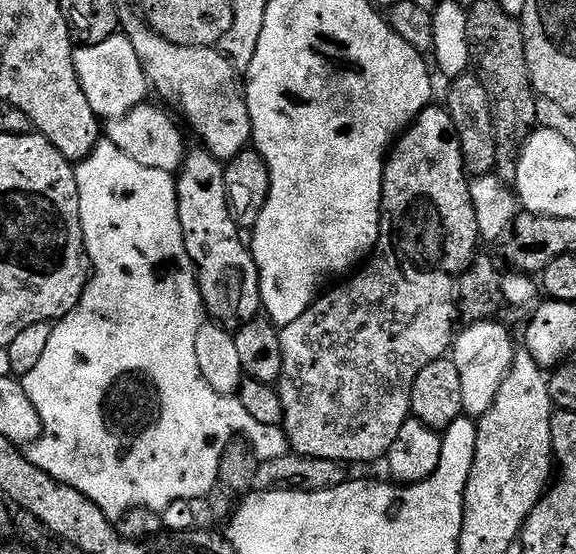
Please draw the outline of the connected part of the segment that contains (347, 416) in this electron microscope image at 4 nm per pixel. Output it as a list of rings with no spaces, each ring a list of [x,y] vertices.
[[[428,105],[411,126],[399,136],[393,150],[383,165],[383,200],[379,206],[379,239],[375,242],[373,254],[366,260],[367,268],[360,275],[352,274],[348,283],[335,287],[331,292],[320,294],[311,308],[293,325],[282,328],[278,332],[281,361],[277,390],[283,406],[283,432],[287,435],[287,446],[296,455],[328,459],[334,463],[350,465],[350,463],[371,463],[374,459],[382,460],[387,450],[397,441],[397,433],[401,433],[401,425],[405,425],[411,415],[411,390],[413,381],[417,381],[417,373],[425,369],[433,361],[444,358],[452,350],[453,336],[456,334],[457,308],[455,306],[455,285],[463,268],[471,262],[476,254],[475,246],[481,243],[477,217],[474,215],[473,201],[470,200],[469,172],[463,165],[463,154],[459,144],[459,135],[451,120],[446,106]]]

